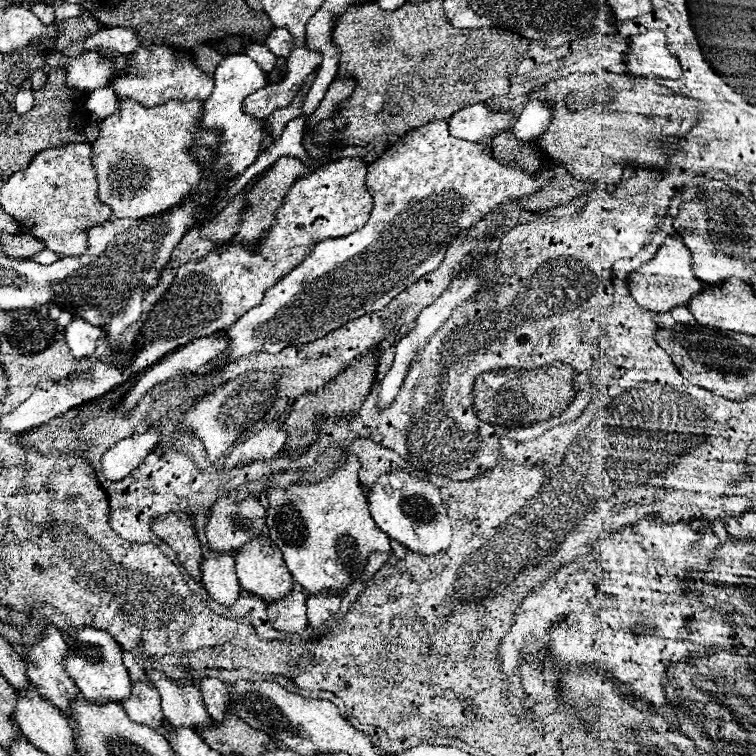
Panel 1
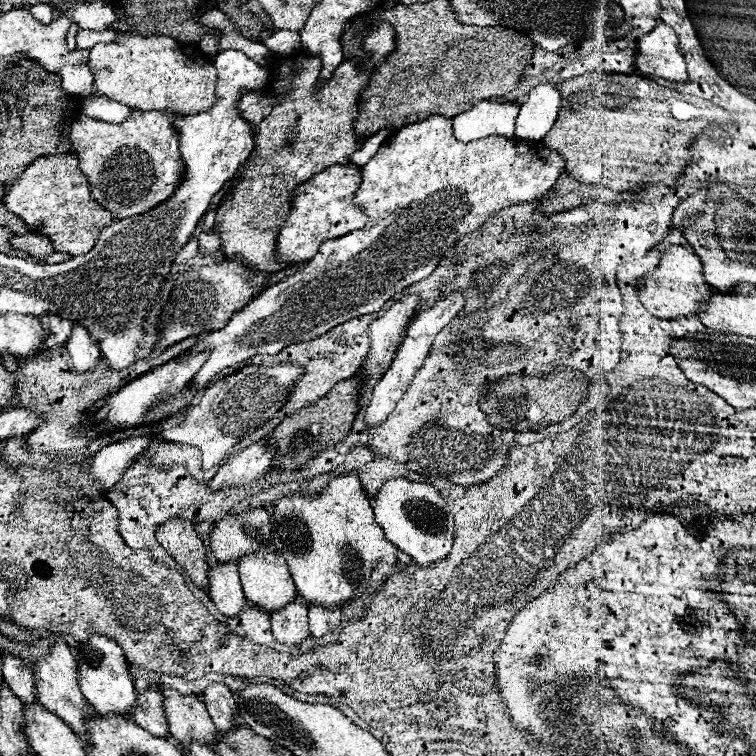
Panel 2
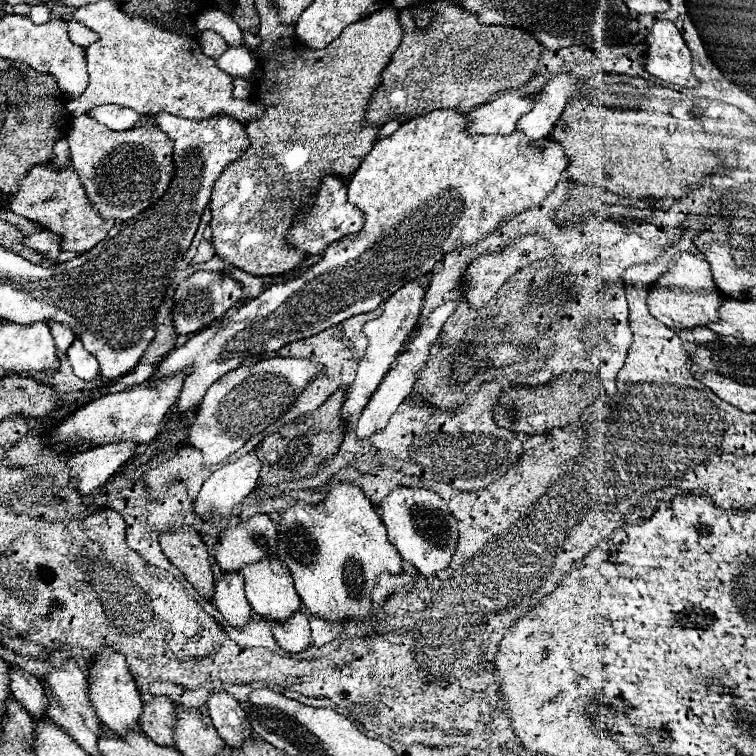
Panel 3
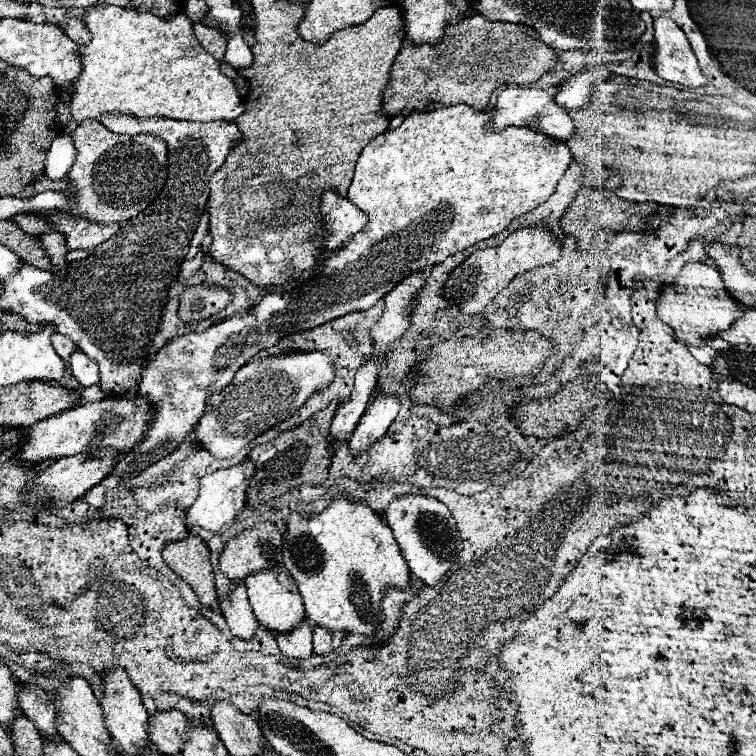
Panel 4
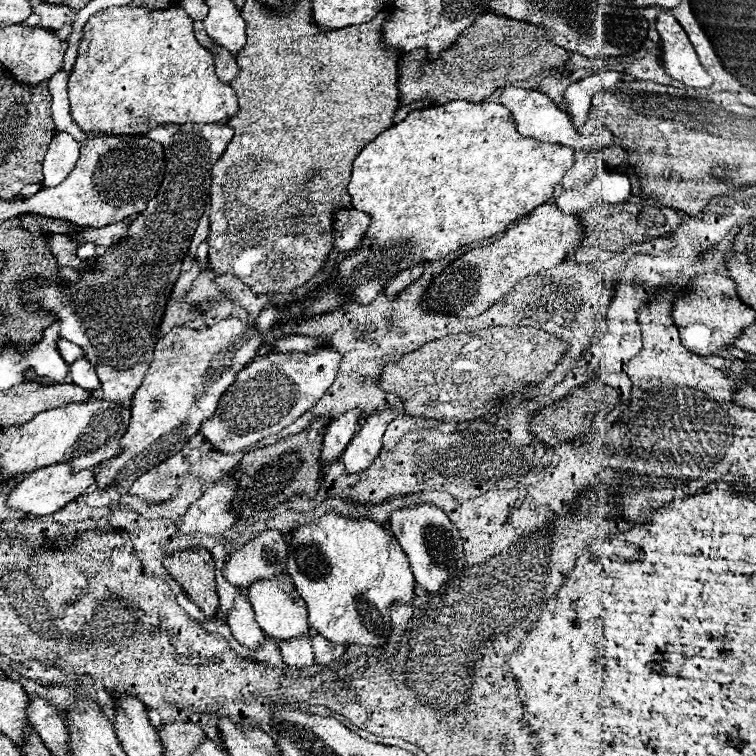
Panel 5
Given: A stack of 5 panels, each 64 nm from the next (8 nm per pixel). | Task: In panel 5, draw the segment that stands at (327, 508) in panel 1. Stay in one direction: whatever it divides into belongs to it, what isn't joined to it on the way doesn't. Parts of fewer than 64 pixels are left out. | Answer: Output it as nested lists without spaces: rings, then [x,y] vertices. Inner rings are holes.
[[[328,512],[310,526],[296,526],[294,532],[286,536],[286,544],[288,574],[292,576],[298,594],[306,602],[310,626],[338,644],[384,644],[384,636],[390,632],[390,606],[396,600],[412,602],[414,594],[414,576],[408,566],[408,558],[404,556],[400,544],[390,534],[390,530],[368,518],[354,520],[338,512]]]

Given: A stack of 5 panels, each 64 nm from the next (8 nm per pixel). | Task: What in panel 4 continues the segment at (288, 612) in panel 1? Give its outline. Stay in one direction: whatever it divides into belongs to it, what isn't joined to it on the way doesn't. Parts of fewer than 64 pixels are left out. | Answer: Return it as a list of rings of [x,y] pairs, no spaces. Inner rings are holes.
[[[302,620],[294,630],[290,632],[278,632],[276,642],[280,646],[280,652],[284,656],[294,658],[306,658],[312,654],[312,630],[306,620]]]

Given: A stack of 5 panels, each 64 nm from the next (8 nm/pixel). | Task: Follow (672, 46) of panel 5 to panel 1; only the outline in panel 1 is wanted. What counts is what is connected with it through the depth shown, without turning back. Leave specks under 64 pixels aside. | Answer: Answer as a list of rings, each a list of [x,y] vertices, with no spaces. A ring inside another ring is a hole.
[[[646,32],[630,36],[628,52],[624,54],[626,76],[658,76],[678,78],[682,74],[678,60],[668,52],[664,32]]]

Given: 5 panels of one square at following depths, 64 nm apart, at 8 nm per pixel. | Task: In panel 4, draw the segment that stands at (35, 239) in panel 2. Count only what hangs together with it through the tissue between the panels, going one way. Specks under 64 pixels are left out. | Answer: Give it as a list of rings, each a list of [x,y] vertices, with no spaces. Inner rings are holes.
[[[46,232],[46,234],[38,236],[38,242],[48,252],[52,264],[58,264],[58,266],[64,266],[66,264],[66,258],[64,256],[66,256],[68,248],[66,248],[64,234],[60,234],[60,232]]]

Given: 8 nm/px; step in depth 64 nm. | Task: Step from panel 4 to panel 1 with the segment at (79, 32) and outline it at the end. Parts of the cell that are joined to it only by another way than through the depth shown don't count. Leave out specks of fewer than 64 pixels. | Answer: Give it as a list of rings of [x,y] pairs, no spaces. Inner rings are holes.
[[[106,28],[106,30],[100,30],[96,34],[92,34],[90,38],[86,38],[84,42],[84,48],[86,50],[112,50],[112,52],[118,52],[118,54],[130,54],[132,50],[142,46],[142,38],[138,36],[136,30],[132,28]]]

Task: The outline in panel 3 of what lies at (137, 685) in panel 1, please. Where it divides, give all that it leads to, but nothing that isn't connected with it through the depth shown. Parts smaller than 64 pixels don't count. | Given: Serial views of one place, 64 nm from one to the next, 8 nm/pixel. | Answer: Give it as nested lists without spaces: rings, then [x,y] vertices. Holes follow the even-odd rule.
[[[154,696],[142,704],[140,728],[158,744],[174,746],[174,708],[166,696]]]

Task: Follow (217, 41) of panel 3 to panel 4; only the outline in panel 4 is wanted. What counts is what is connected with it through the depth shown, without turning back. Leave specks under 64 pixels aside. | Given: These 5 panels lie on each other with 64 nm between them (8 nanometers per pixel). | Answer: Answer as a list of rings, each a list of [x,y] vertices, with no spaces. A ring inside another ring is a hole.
[[[194,24],[194,32],[196,32],[196,38],[198,42],[202,44],[202,48],[214,56],[216,60],[222,60],[224,58],[224,52],[226,52],[226,38],[216,32],[214,28],[206,28],[202,24]]]

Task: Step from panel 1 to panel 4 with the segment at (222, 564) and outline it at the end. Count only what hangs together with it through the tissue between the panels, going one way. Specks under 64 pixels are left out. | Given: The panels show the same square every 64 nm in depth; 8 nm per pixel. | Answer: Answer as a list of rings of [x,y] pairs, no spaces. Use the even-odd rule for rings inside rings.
[[[232,582],[232,592],[228,598],[218,600],[220,602],[220,610],[222,616],[226,618],[230,630],[234,636],[248,640],[256,628],[258,628],[258,620],[254,618],[254,612],[248,604],[246,598],[246,588],[242,582]]]

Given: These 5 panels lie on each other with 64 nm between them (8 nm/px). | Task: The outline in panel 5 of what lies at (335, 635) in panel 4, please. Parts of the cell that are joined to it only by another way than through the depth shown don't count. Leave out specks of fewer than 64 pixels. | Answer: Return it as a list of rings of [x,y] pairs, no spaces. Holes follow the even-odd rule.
[[[314,634],[314,638],[312,638],[312,648],[314,648],[314,658],[316,658],[316,662],[322,664],[322,666],[340,660],[342,654],[344,654],[344,646],[326,640],[322,634]]]

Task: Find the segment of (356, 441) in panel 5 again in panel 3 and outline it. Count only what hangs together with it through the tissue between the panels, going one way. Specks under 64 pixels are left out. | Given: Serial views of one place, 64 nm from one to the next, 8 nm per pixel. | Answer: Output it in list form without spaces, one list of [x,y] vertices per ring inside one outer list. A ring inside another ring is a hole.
[[[450,300],[450,302],[442,304],[442,306],[438,306],[434,312],[430,312],[428,320],[416,328],[416,334],[414,334],[412,340],[402,348],[402,352],[398,354],[398,358],[396,358],[396,362],[392,364],[390,372],[384,376],[384,380],[380,382],[380,386],[374,390],[368,406],[364,408],[364,412],[362,412],[362,416],[360,416],[358,424],[356,424],[356,436],[358,436],[360,440],[362,440],[362,438],[368,438],[368,436],[372,436],[374,432],[378,432],[380,428],[384,428],[384,424],[388,424],[390,416],[398,410],[398,404],[410,394],[412,384],[414,384],[414,380],[416,380],[416,374],[418,374],[418,372],[426,366],[426,362],[428,362],[428,354],[430,354],[430,348],[432,348],[434,340],[438,338],[442,326],[444,326],[446,320],[454,314],[456,308],[458,308],[458,302]]]

